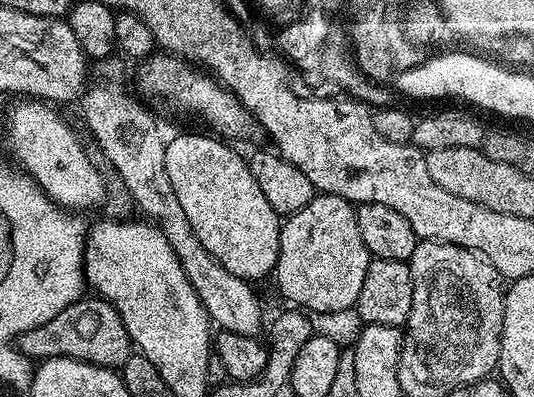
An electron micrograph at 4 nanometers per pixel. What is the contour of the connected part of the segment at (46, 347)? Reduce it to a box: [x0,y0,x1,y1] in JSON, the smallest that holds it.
[17,296,133,370]

